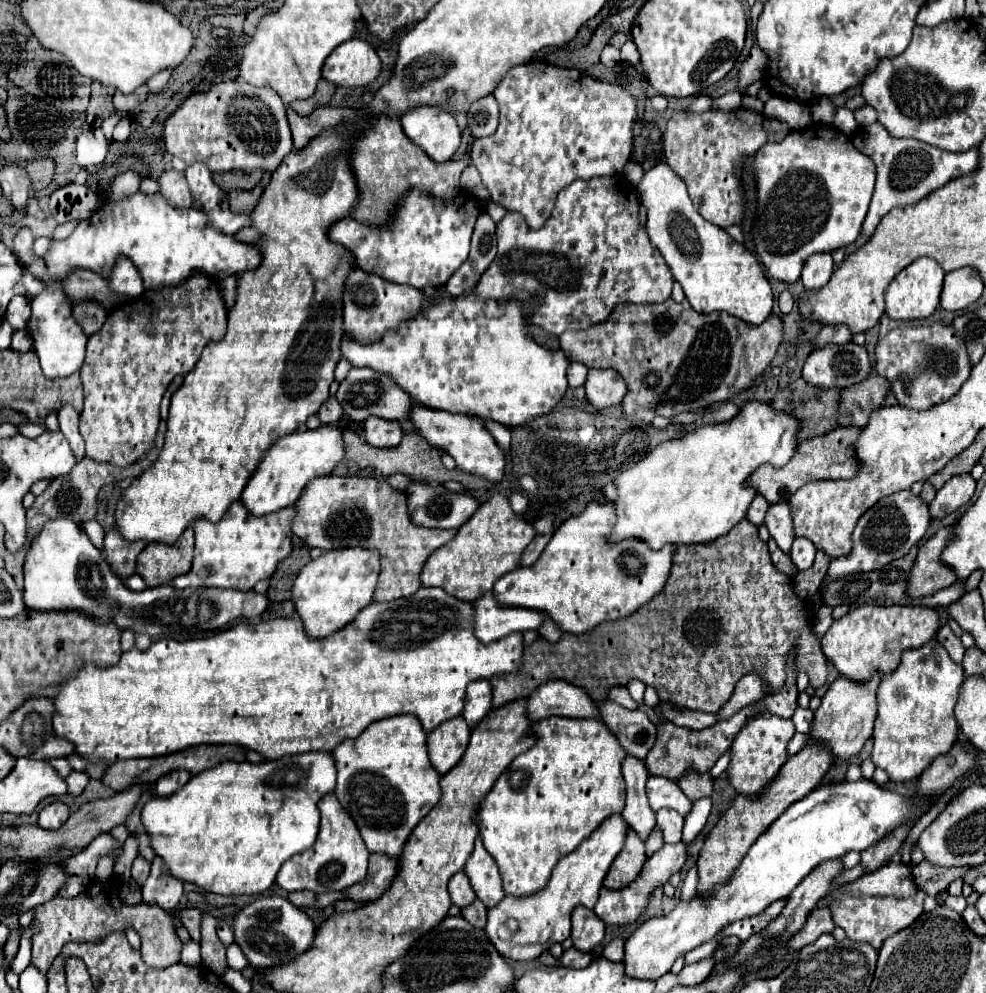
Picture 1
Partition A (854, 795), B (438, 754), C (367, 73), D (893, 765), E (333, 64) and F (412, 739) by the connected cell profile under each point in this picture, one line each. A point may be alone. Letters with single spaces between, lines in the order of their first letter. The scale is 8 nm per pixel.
A
B
C E
D
F

